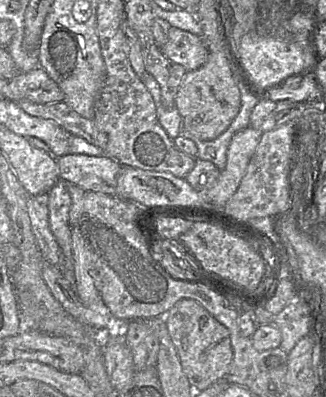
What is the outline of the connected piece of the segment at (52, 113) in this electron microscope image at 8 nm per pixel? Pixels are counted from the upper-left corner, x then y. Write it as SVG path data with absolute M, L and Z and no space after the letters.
M21 100L18 105L29 115L52 120L73 136L81 137L105 151L108 143L107 135L98 130L93 120L76 113L65 102L37 104Z

